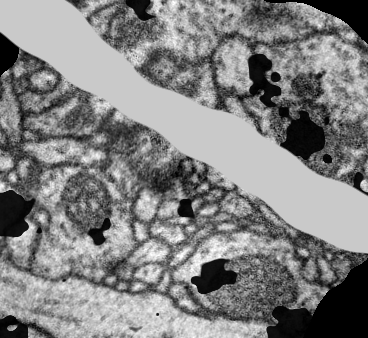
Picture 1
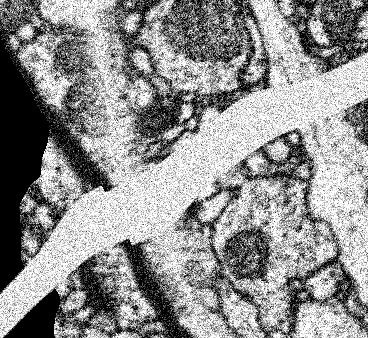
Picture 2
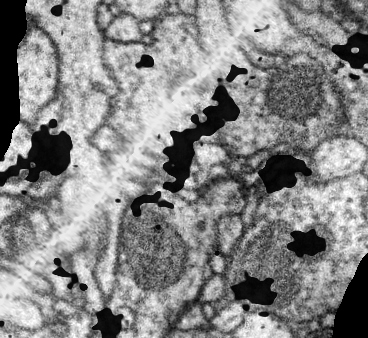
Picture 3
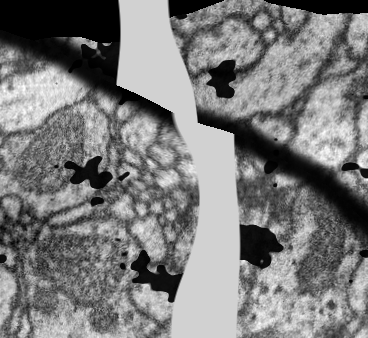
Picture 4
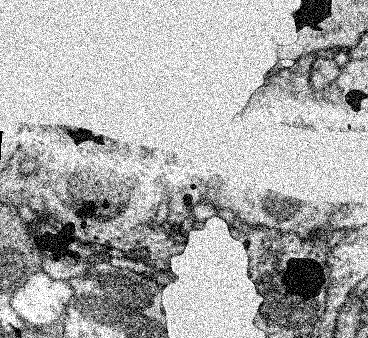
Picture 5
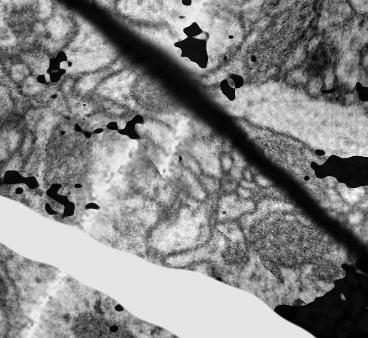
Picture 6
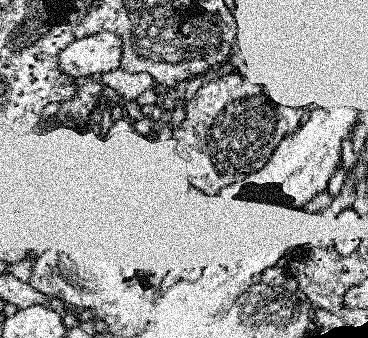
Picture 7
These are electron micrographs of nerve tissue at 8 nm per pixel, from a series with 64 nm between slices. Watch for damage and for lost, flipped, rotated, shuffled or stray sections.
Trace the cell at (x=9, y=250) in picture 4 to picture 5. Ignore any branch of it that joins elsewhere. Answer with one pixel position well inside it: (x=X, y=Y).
(x=60, y=270)

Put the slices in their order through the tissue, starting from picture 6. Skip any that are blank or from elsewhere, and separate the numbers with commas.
6, 7, 4, 1, 2, 3, 5

